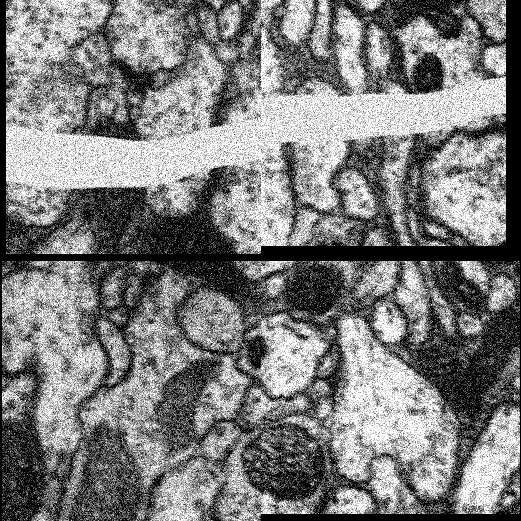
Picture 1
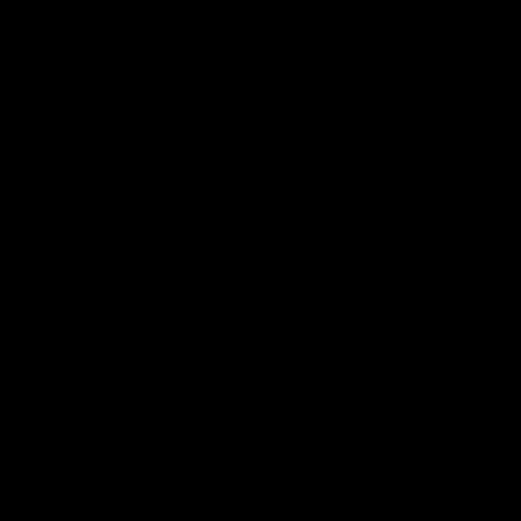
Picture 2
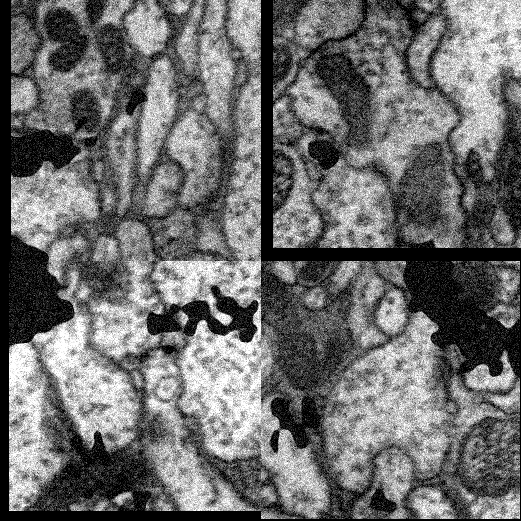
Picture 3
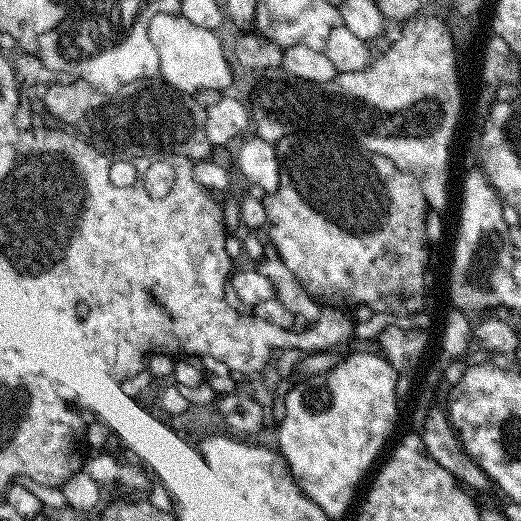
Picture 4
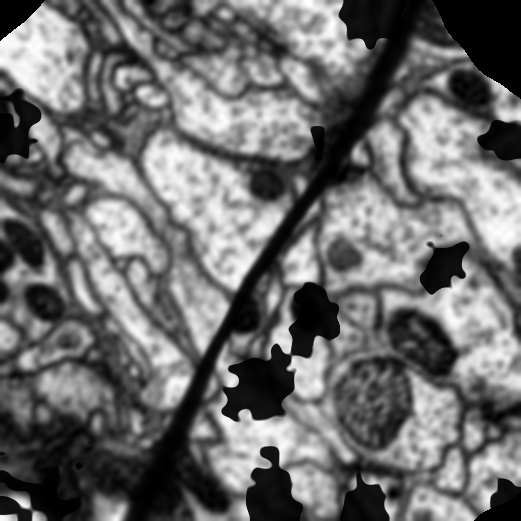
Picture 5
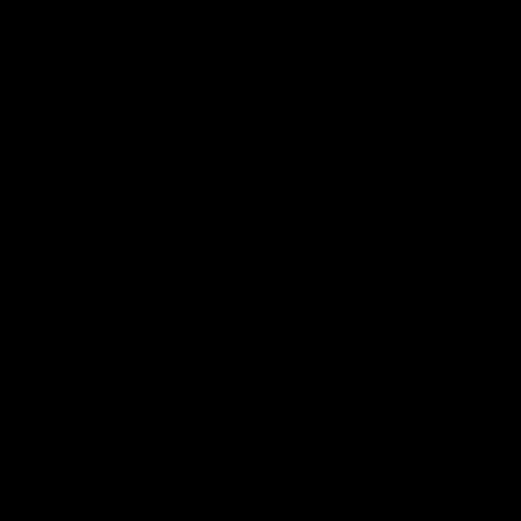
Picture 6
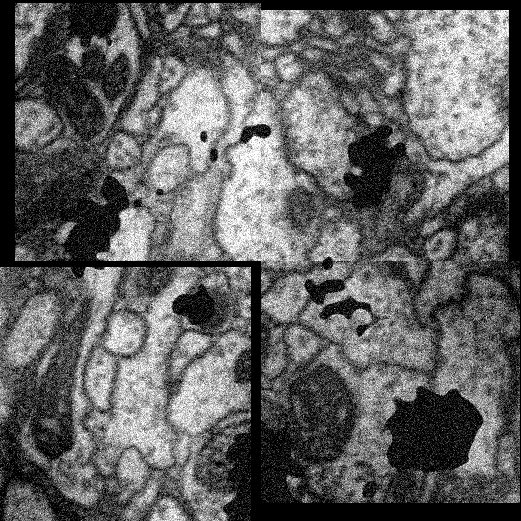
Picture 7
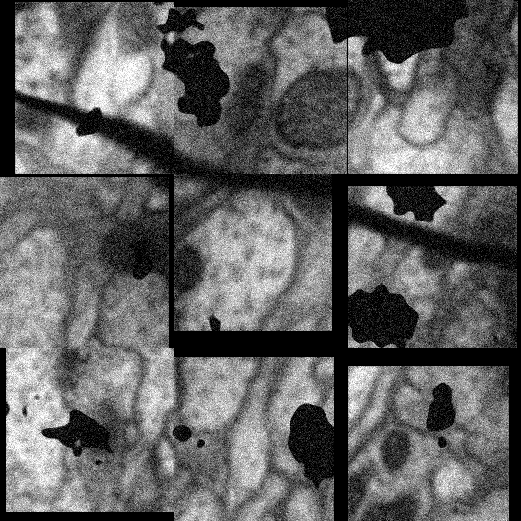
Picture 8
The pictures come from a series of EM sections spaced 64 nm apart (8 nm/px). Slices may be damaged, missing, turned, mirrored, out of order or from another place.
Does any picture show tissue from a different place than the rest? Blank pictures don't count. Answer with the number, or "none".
4

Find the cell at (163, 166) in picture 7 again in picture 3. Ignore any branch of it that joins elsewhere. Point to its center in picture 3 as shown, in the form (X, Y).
(160, 200)

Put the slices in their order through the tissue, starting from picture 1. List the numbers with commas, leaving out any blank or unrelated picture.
1, 3, 8, 5, 7

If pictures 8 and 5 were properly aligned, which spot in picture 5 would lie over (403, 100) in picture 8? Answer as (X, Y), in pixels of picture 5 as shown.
(338, 481)

